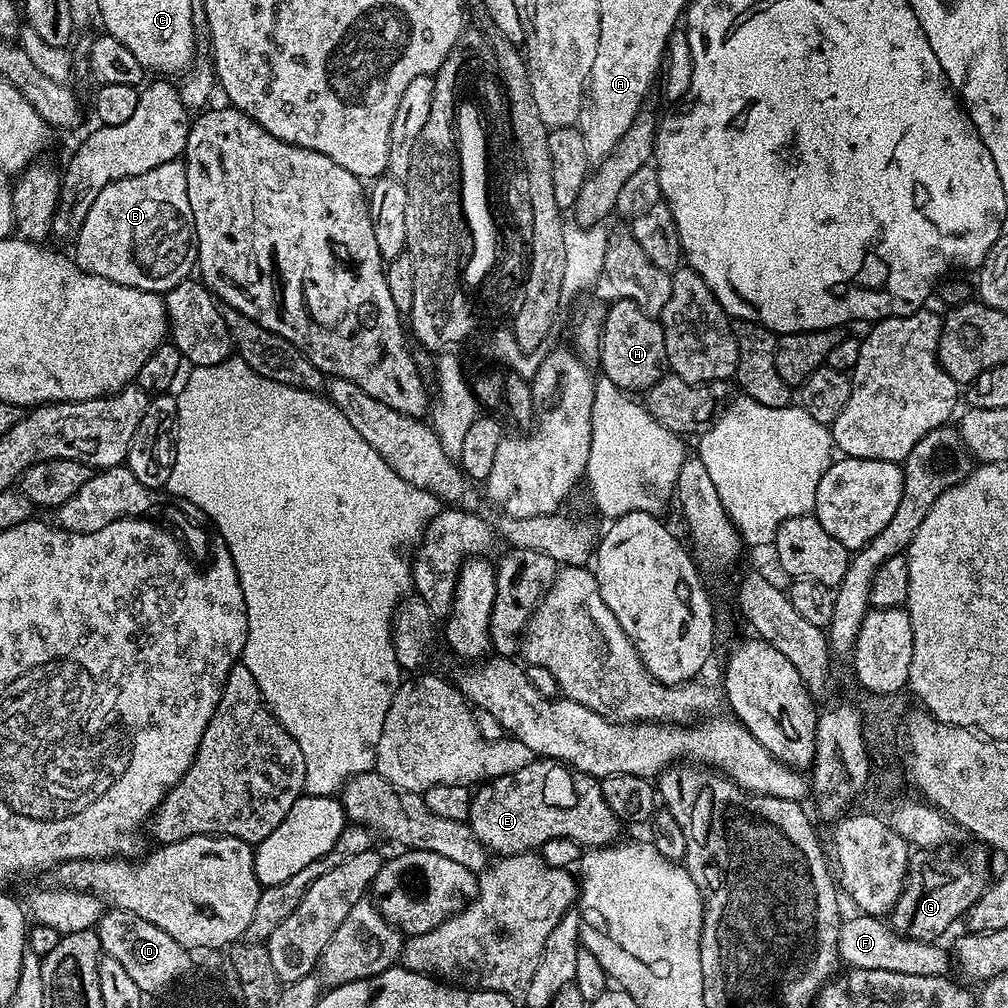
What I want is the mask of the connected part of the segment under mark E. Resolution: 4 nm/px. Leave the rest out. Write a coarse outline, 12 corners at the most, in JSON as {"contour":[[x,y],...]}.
{"contour":[[558,760],[475,789],[489,853],[617,843],[600,780]]}

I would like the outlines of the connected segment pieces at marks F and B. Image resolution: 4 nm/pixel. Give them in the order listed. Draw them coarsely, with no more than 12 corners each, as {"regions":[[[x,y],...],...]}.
{"regions":[[[881,917],[840,925],[849,969],[943,976],[950,952]],[[183,159],[110,182],[83,272],[163,294],[198,261]]]}

